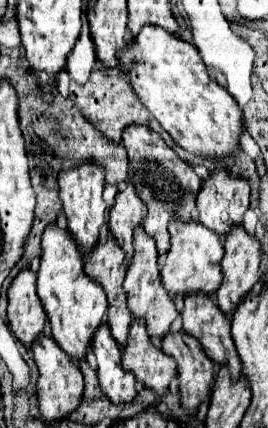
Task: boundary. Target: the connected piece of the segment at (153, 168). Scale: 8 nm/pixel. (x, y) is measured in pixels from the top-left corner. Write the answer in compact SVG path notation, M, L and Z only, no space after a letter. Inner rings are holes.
M130 124L122 132L122 142L128 150L128 178L134 182L136 190L140 192L140 198L148 206L148 216L144 218L142 226L144 230L156 240L158 252L164 254L170 248L170 236L168 236L168 222L172 218L178 220L190 220L192 210L196 206L196 194L202 186L202 180L196 176L194 168L180 160L178 154L162 140L158 132L144 124Z

